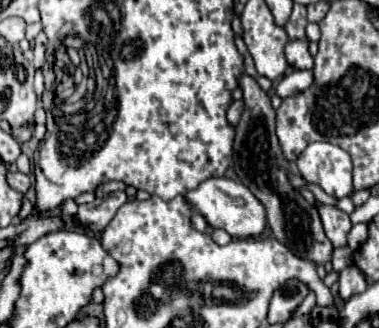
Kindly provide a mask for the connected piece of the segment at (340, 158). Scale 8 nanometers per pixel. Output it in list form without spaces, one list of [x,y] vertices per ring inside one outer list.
[[[310,143],[296,161],[300,175],[320,185],[326,193],[342,199],[354,193],[350,155],[332,143]]]

